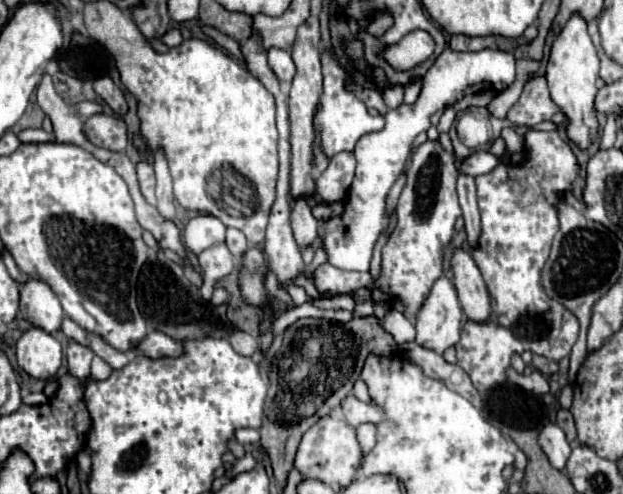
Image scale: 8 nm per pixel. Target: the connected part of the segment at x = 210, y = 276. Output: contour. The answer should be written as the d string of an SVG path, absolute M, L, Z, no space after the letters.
M217 243L217 245L207 247L199 255L199 263L201 263L203 273L205 273L201 295L203 295L203 299L209 301L211 299L211 293L213 293L213 283L219 277L225 277L227 273L231 273L235 269L237 261L235 261L235 257L231 255L231 251L227 249L225 243Z

